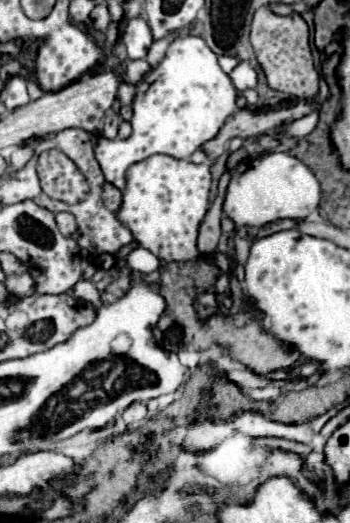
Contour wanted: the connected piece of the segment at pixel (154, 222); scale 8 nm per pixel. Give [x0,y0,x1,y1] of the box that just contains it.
[116,154,210,261]

